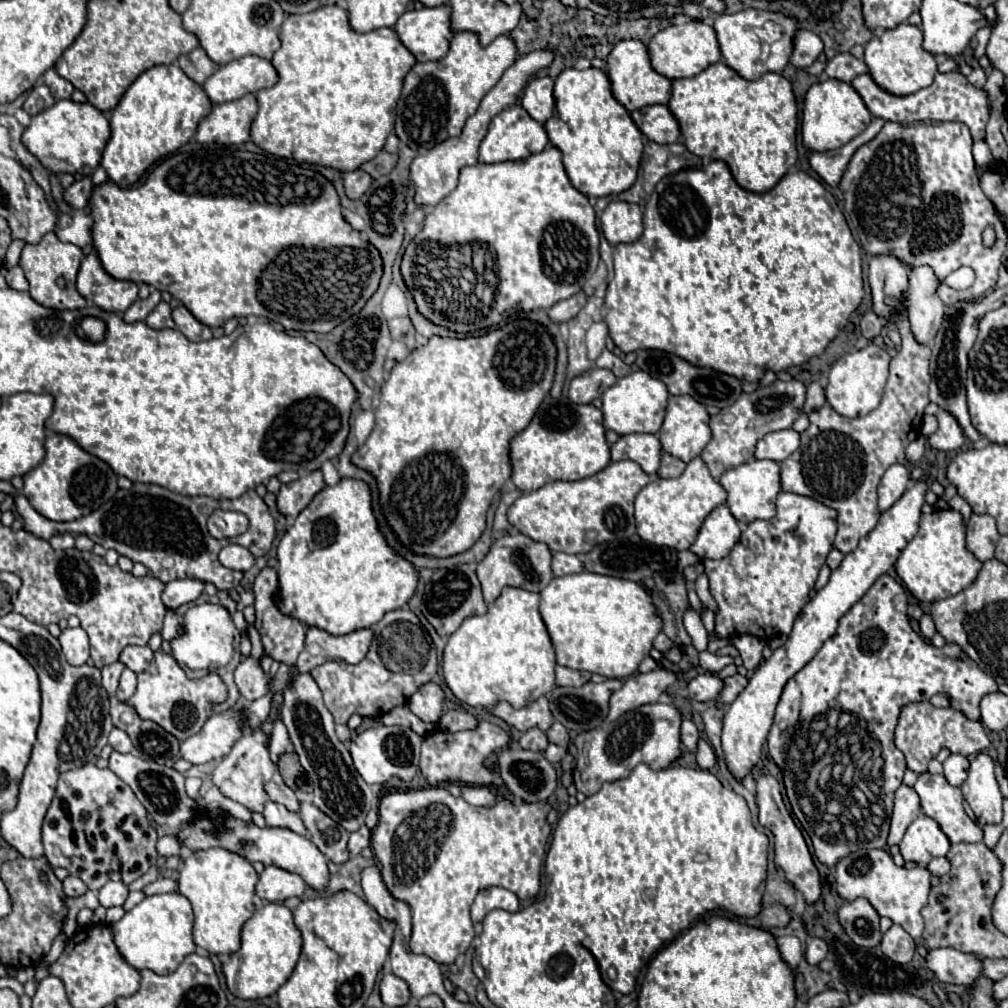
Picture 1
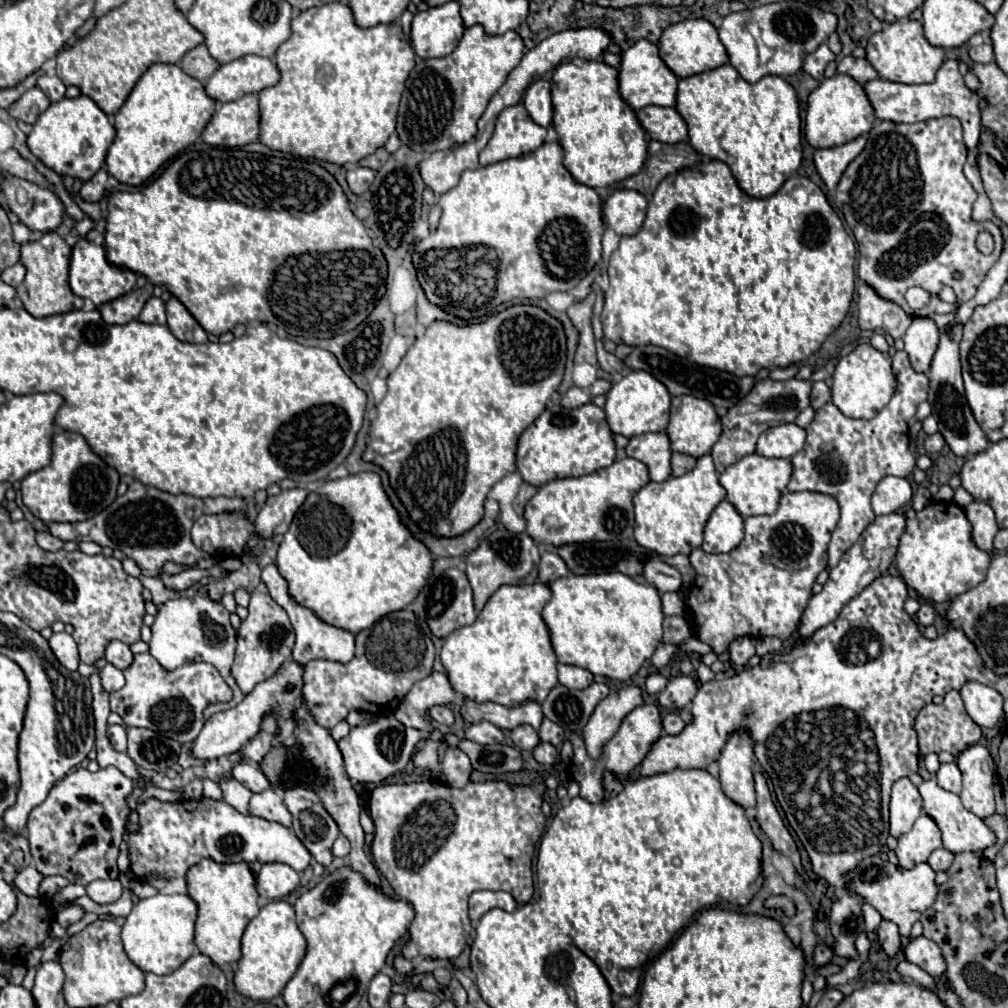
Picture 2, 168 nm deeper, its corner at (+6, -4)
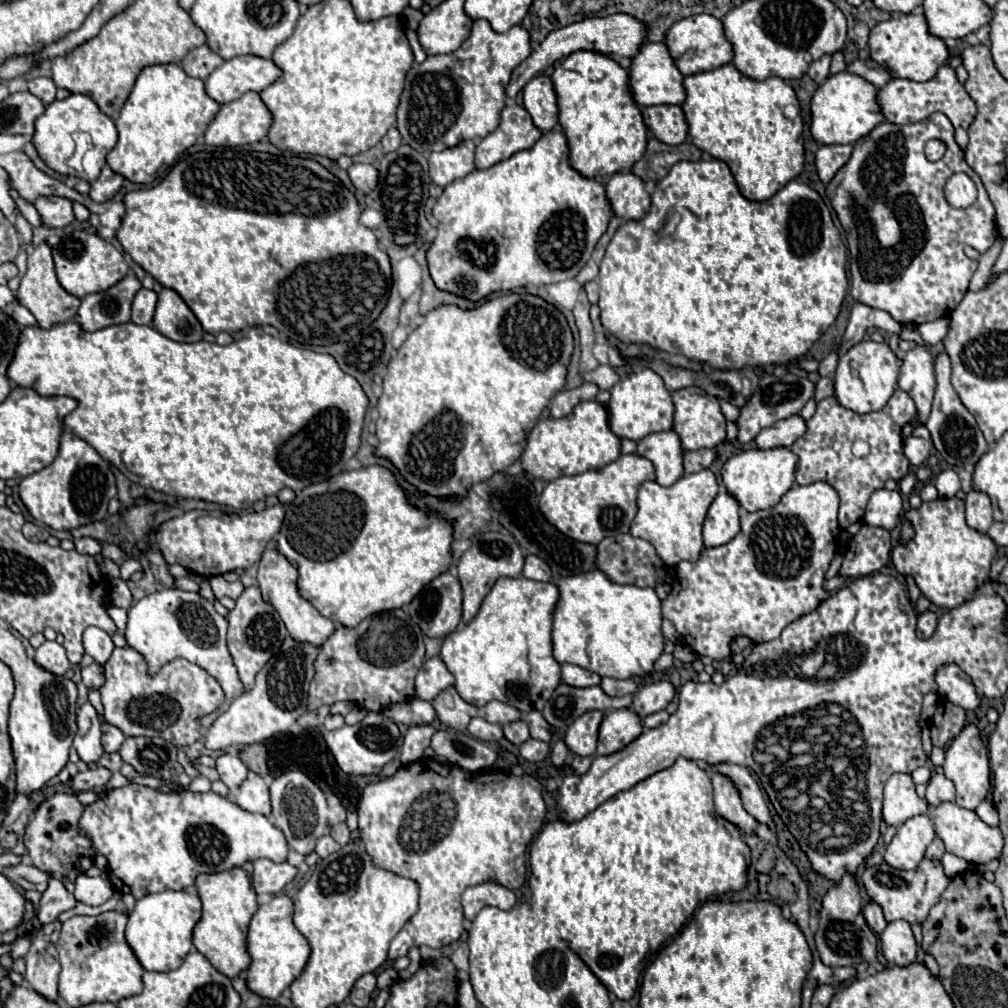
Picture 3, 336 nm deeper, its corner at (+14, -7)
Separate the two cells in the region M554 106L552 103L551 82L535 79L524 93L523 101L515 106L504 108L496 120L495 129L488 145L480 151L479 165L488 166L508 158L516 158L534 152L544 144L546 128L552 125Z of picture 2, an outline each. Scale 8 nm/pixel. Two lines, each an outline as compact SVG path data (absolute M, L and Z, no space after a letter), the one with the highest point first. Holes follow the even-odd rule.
M535 79L524 93L522 102L536 124L542 127L552 125L554 106L552 103L551 82Z
M523 102L504 108L498 115L488 145L480 151L479 165L488 166L534 152L544 144L546 128L532 120Z

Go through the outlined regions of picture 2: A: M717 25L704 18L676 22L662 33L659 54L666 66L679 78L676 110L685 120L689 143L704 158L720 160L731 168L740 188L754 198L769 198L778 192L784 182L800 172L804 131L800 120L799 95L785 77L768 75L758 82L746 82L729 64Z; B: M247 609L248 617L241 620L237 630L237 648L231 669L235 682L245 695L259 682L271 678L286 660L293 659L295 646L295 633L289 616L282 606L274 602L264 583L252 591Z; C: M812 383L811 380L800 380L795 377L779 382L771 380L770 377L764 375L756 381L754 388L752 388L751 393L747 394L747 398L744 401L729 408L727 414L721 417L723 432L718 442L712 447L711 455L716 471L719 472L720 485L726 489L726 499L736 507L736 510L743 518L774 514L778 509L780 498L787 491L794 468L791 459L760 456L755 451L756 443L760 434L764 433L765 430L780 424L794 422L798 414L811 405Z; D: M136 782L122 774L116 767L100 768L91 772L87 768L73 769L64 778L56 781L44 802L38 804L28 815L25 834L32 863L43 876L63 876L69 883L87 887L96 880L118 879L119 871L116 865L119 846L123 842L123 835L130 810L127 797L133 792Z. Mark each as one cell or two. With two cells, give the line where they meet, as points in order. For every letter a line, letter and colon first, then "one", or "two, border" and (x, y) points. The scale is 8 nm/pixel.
A: two, border (728, 63), (726, 62), (679, 79)
B: one
C: two, border (754, 451), (728, 465), (719, 473)
D: one

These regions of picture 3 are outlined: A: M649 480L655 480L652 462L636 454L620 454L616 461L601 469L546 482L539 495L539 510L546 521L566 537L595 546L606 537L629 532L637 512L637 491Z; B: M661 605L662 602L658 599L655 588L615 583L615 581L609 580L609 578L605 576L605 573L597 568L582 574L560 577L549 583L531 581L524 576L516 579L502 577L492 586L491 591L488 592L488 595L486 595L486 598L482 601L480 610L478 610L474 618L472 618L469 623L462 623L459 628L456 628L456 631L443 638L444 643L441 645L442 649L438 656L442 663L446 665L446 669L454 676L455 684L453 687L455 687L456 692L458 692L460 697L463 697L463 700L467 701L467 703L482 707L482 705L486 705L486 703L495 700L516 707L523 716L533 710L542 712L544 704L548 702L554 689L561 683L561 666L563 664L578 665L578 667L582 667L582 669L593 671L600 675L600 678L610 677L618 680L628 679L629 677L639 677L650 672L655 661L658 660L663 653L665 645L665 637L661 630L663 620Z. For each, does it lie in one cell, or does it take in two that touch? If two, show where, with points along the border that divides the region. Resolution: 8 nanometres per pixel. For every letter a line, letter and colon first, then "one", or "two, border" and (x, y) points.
A: one
B: two, border (554, 581), (558, 595), (551, 612), (551, 646), (553, 658), (560, 666)

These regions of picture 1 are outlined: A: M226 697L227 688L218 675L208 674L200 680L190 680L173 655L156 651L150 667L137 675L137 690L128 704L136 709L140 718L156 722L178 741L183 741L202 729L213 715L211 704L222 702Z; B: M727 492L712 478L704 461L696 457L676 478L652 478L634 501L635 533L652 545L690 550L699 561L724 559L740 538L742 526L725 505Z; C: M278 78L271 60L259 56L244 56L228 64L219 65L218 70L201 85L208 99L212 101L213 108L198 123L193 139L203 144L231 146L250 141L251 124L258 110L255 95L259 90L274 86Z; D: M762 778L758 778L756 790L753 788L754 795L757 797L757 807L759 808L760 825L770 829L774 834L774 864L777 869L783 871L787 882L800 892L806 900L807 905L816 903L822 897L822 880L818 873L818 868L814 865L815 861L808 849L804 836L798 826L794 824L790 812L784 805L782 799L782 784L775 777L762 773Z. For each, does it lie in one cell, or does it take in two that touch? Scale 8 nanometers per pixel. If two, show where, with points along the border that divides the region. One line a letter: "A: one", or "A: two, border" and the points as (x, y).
A: one
B: two, border (724, 504), (718, 505), (703, 520), (689, 549)
C: two, border (255, 94), (246, 93), (237, 99), (213, 105)
D: one

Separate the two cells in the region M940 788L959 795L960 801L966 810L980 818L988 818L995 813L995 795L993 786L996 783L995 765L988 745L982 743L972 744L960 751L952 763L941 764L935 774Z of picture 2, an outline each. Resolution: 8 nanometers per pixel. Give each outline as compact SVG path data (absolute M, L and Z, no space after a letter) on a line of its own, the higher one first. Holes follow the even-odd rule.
M982 743L972 744L960 751L955 759L960 770L963 787L959 798L966 810L980 818L988 818L995 813L995 795L993 786L996 783L995 765L988 745Z
M955 761L952 763L941 764L935 774L935 779L940 788L953 794L960 795L963 787L962 776Z

